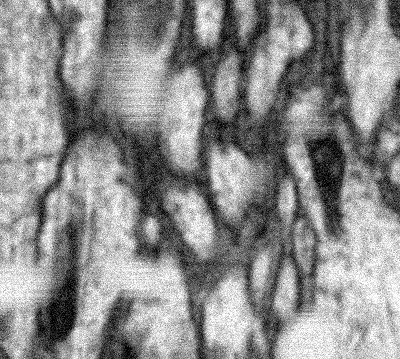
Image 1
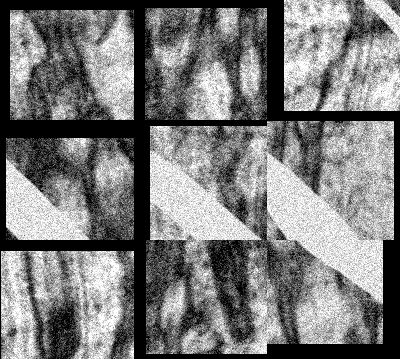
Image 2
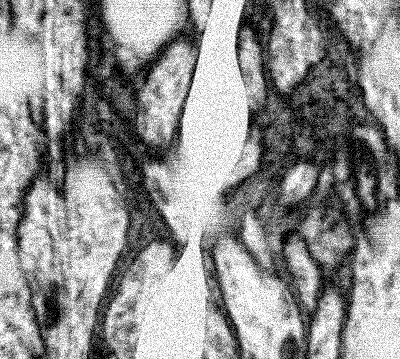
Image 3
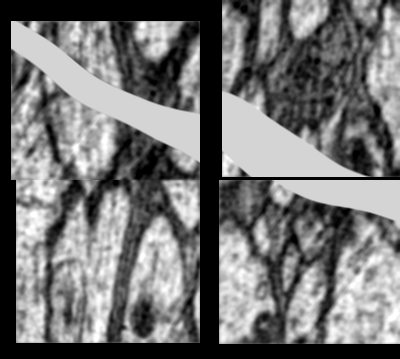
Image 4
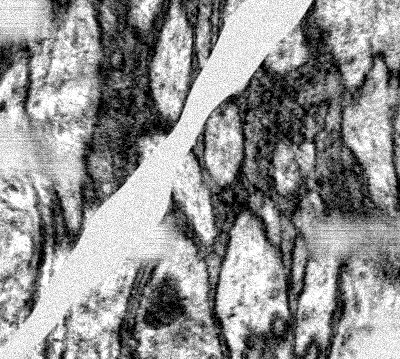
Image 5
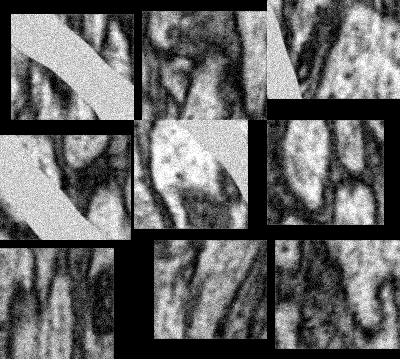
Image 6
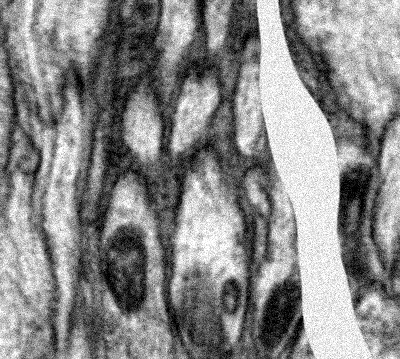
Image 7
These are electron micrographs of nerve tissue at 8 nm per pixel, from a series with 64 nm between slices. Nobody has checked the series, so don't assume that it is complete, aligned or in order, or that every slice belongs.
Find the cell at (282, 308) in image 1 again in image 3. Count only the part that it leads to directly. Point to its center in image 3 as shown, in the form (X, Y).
(308, 272)

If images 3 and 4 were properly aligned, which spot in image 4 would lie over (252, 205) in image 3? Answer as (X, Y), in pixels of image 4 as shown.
(260, 220)

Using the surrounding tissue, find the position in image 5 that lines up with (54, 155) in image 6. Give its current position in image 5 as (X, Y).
(196, 162)

